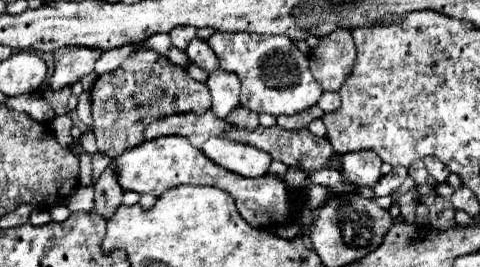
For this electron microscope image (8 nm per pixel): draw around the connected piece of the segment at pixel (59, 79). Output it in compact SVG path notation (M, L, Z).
M60 47L54 57L54 75L50 81L52 89L62 89L80 81L84 75L94 71L94 63L104 51L94 51L90 47Z

